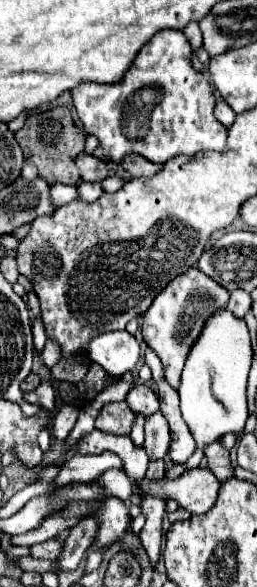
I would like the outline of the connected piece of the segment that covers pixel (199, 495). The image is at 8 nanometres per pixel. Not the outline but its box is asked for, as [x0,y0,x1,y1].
[138,468,220,514]

